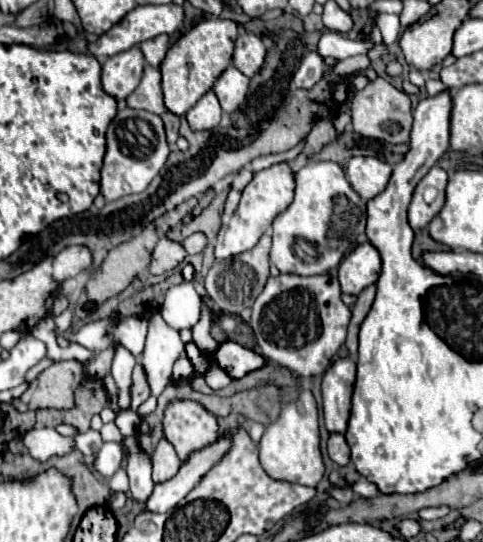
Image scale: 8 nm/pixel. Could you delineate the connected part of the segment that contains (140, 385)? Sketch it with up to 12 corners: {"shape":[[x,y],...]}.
{"shape":[[137,362],[133,370],[133,404],[137,406],[149,398],[147,378],[143,366]]}

